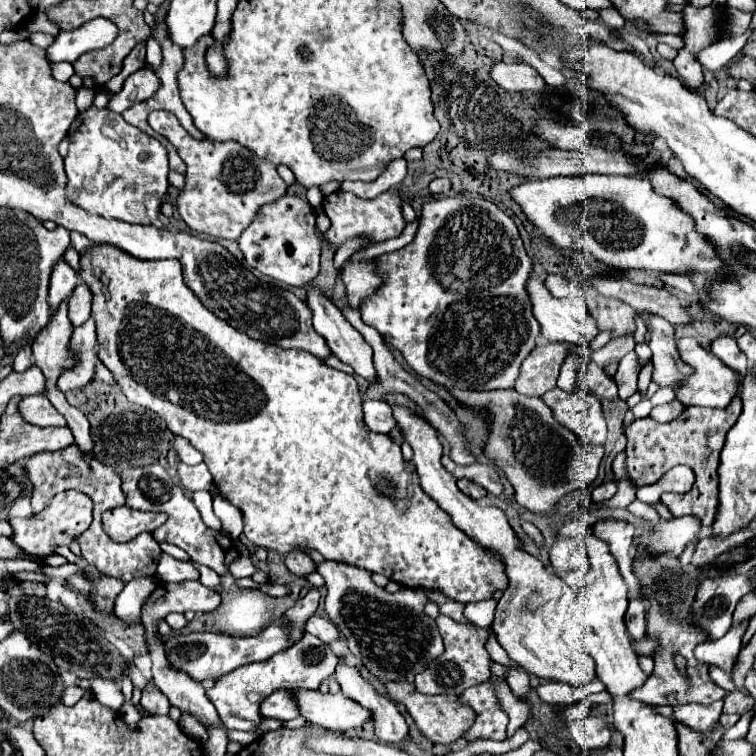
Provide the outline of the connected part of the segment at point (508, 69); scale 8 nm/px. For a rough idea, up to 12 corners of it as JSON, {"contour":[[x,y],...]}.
{"contour":[[528,64],[492,68],[508,92],[544,90],[544,78]]}

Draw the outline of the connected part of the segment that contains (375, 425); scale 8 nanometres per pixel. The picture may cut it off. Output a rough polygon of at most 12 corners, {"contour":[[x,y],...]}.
{"contour":[[364,400],[364,422],[372,432],[396,428],[386,402]]}

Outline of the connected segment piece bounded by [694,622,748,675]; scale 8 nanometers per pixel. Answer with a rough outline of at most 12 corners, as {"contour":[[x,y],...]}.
{"contour":[[748,622],[732,628],[718,644],[694,648],[698,662],[731,675]]}

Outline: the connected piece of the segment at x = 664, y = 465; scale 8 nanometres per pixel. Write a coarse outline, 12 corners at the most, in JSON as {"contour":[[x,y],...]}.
{"contour":[[686,408],[676,420],[632,420],[626,464],[636,486],[686,464],[686,494],[666,492],[672,516],[716,514],[718,456],[740,416]]}

